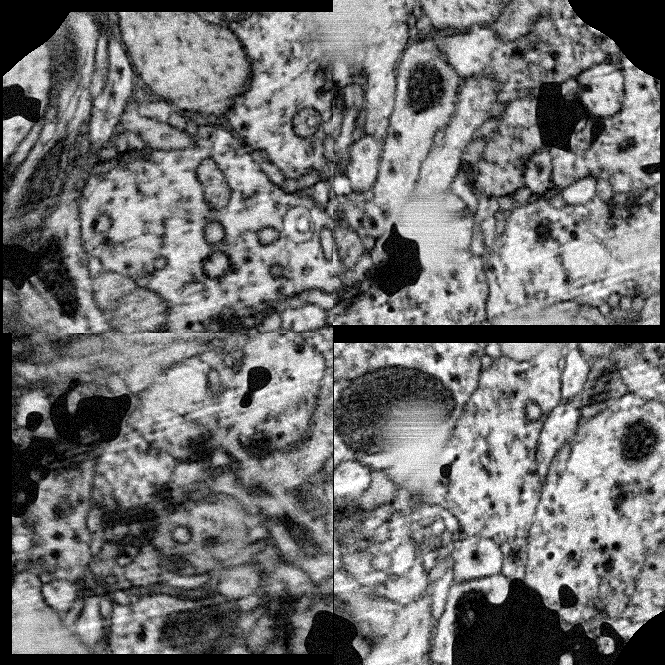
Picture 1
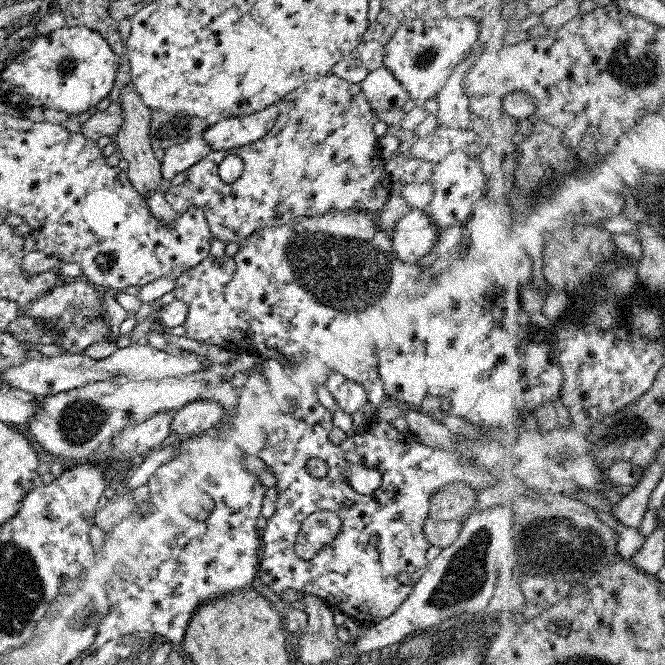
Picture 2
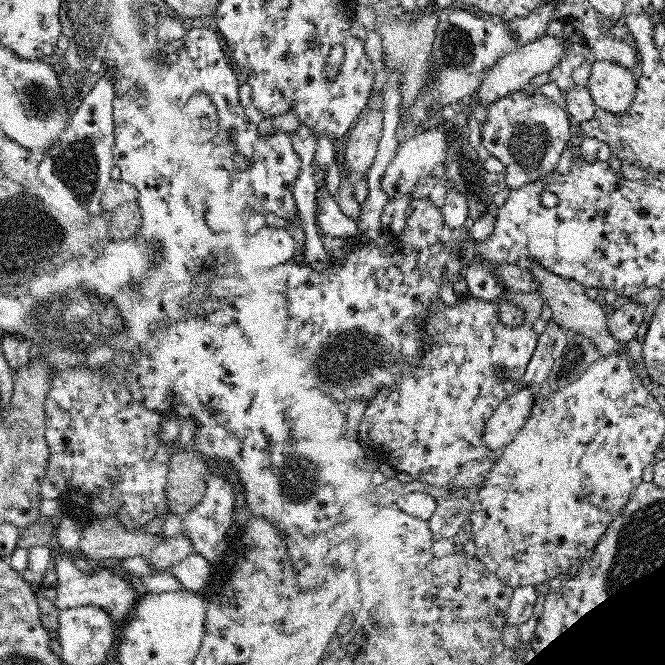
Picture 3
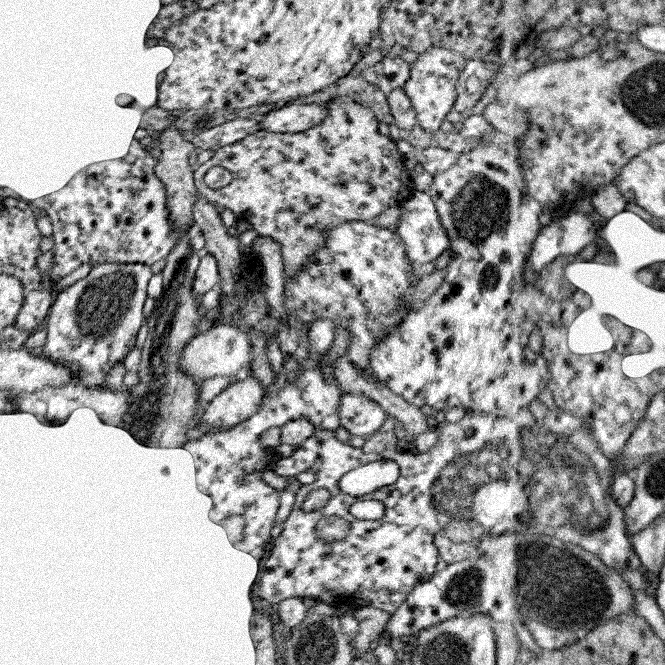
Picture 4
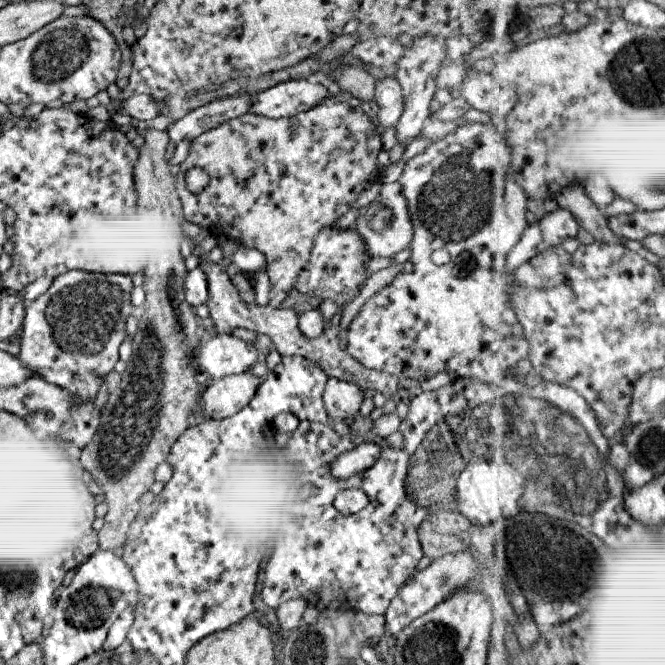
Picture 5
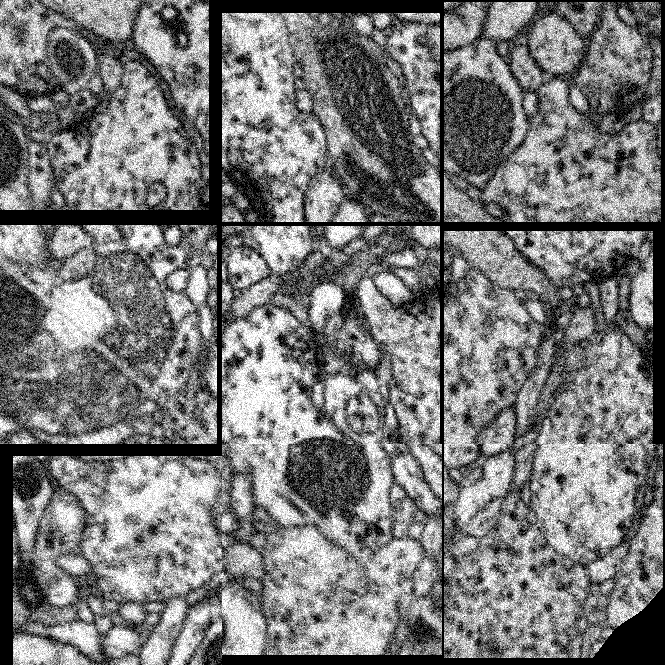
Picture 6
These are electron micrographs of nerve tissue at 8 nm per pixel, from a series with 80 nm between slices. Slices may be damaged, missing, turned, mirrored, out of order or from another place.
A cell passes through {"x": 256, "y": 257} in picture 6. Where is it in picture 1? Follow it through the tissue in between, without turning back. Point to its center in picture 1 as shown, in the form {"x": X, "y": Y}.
{"x": 310, "y": 317}

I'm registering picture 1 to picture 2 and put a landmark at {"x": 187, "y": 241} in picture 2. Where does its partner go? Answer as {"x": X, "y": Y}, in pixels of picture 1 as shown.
{"x": 506, "y": 309}

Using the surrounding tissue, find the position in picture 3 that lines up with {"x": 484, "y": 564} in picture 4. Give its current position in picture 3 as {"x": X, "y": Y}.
{"x": 81, "y": 199}

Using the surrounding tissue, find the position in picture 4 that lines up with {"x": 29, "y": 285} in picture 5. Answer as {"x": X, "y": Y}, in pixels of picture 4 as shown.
{"x": 59, "y": 278}

